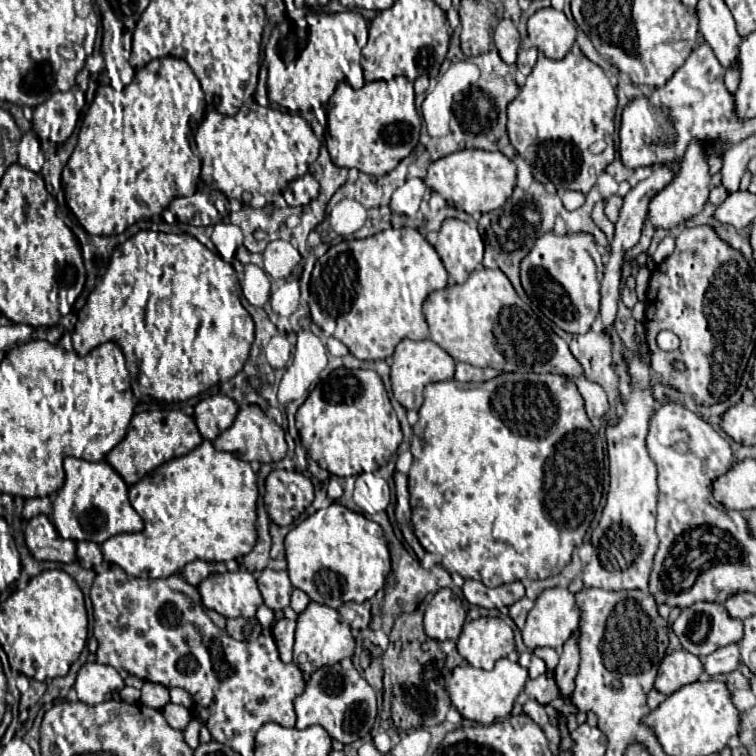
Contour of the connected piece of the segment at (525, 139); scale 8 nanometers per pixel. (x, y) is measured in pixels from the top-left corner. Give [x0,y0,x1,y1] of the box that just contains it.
[508,54,618,194]

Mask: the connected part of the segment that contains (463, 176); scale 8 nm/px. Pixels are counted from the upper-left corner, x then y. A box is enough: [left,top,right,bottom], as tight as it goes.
[424,150,516,214]

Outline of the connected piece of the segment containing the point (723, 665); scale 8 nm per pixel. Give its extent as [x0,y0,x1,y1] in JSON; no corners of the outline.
[704,644,740,676]

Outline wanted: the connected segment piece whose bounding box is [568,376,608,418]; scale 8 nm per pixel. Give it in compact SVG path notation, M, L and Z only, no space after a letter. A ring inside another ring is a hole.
M580 376L580 378L568 378L568 380L578 386L578 392L580 392L582 398L584 398L588 416L590 416L590 418L600 418L600 416L604 416L604 412L608 410L606 392L604 392L596 382L586 380L584 376Z

